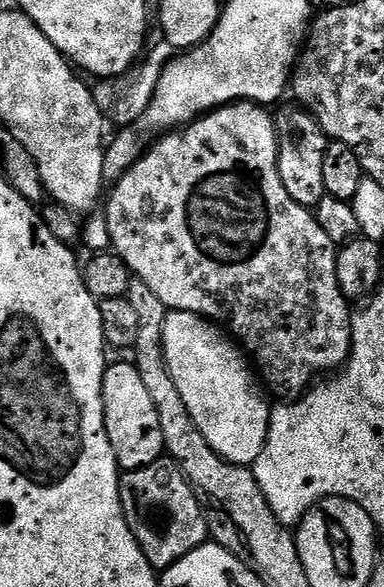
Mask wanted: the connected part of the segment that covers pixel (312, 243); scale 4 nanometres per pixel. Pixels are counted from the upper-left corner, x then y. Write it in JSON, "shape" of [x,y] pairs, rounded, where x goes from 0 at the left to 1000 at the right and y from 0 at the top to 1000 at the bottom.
{"shape":[[[656,174],[570,181],[563,187],[523,196],[510,208],[495,208],[490,215],[458,225],[432,227],[417,239],[401,240],[409,244],[391,256],[385,250],[370,261],[357,278],[328,296],[302,305],[297,317],[305,319],[286,330],[281,325],[268,363],[284,383],[284,411],[292,424],[326,445],[339,468],[372,477],[372,484],[383,484],[383,491],[393,491],[393,497],[404,497],[404,504],[424,511],[432,530],[497,532],[591,559],[594,567],[635,591],[646,608],[664,618],[693,659],[745,658],[763,670],[755,673],[781,675],[807,663],[818,649],[815,637],[844,639],[849,634],[875,634],[909,612],[919,591],[919,535],[914,526],[909,528],[914,514],[885,494],[878,475],[880,421],[826,380],[818,359],[758,341],[747,320],[737,320],[737,307],[727,300],[727,259],[721,220],[711,210],[714,196],[698,194],[690,187],[698,186],[688,179]]]}

